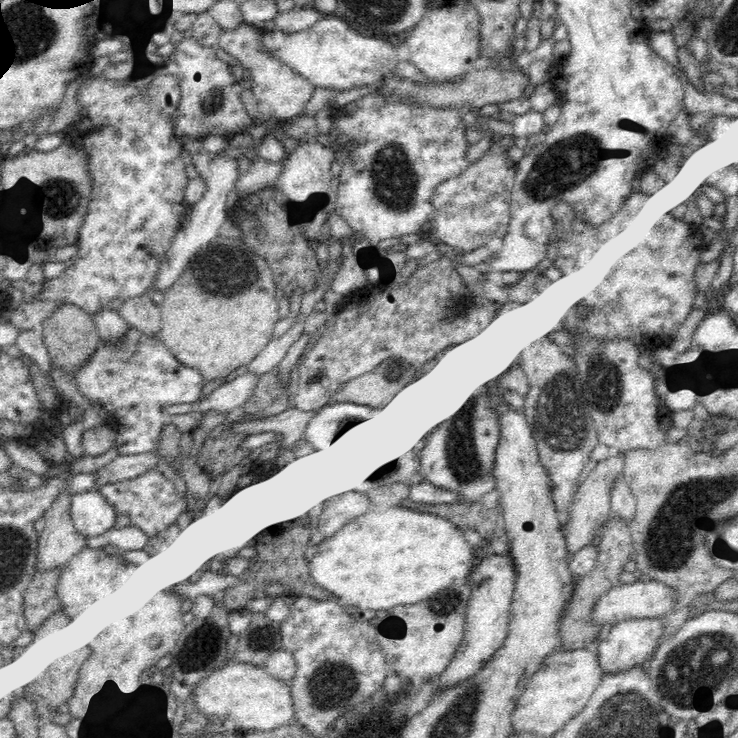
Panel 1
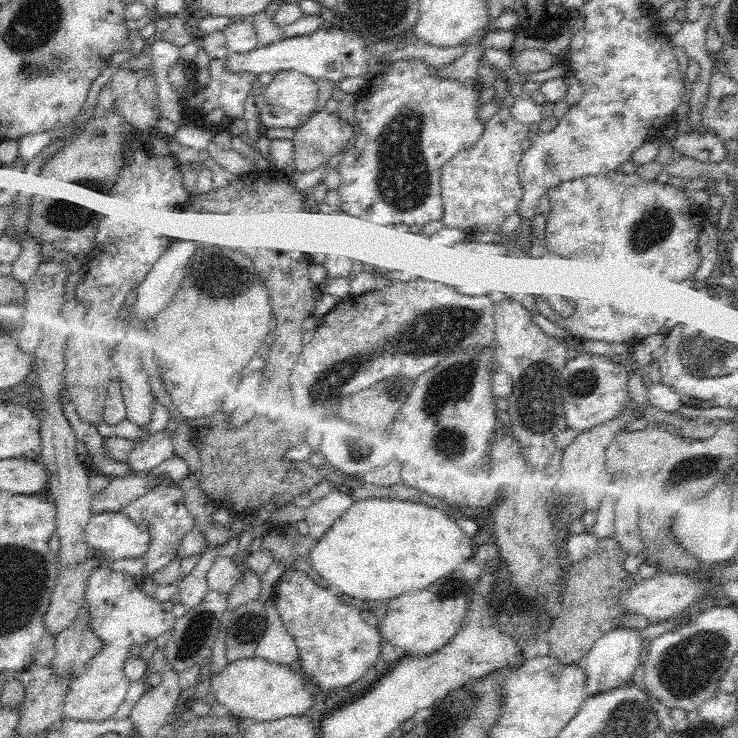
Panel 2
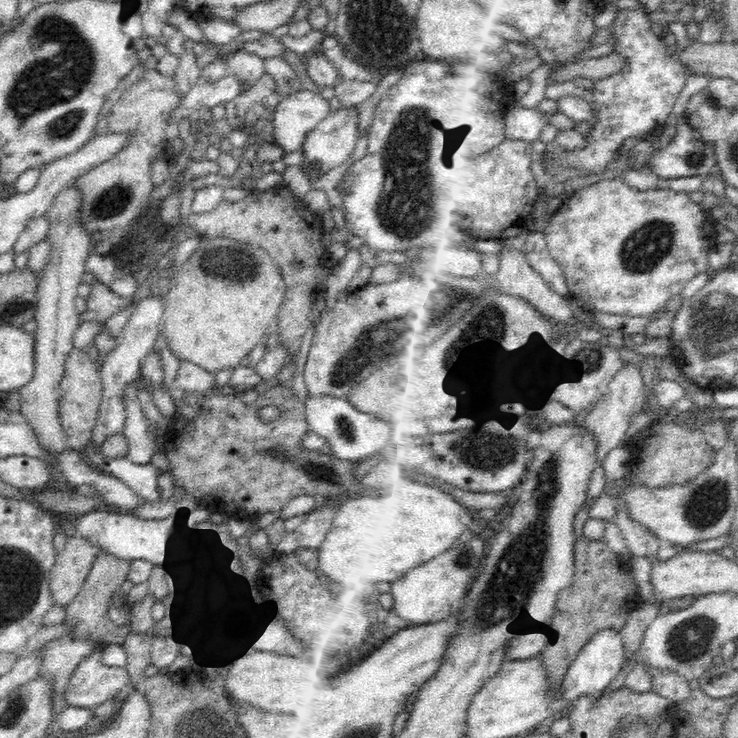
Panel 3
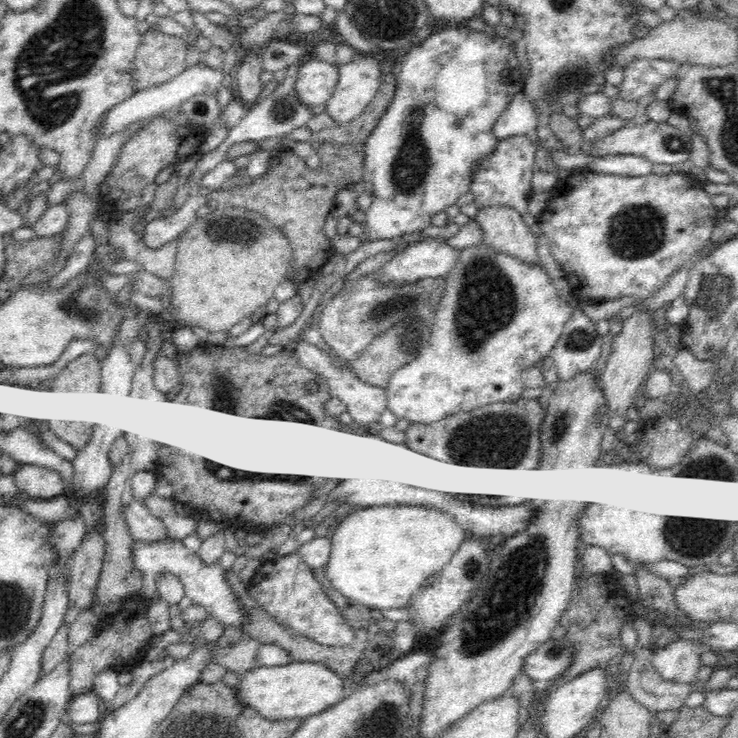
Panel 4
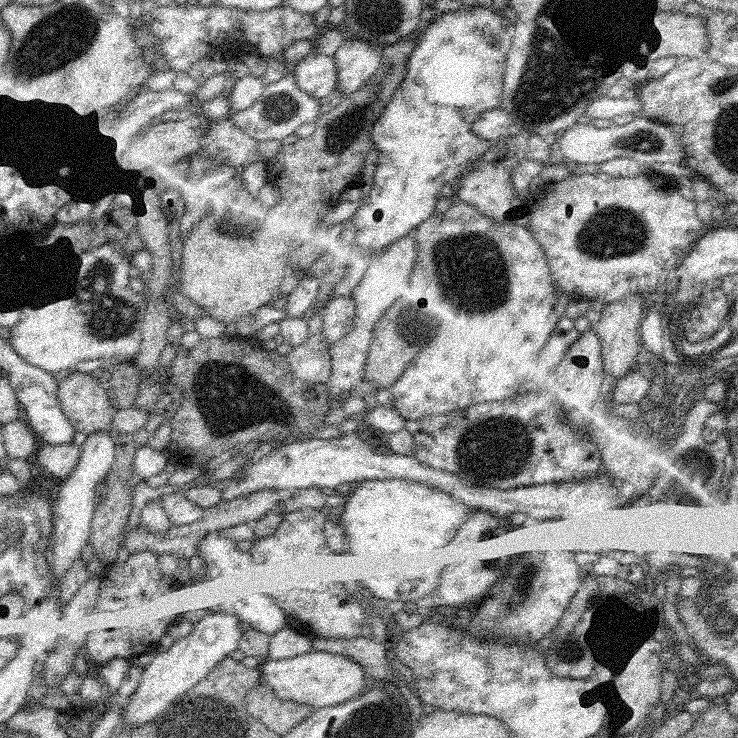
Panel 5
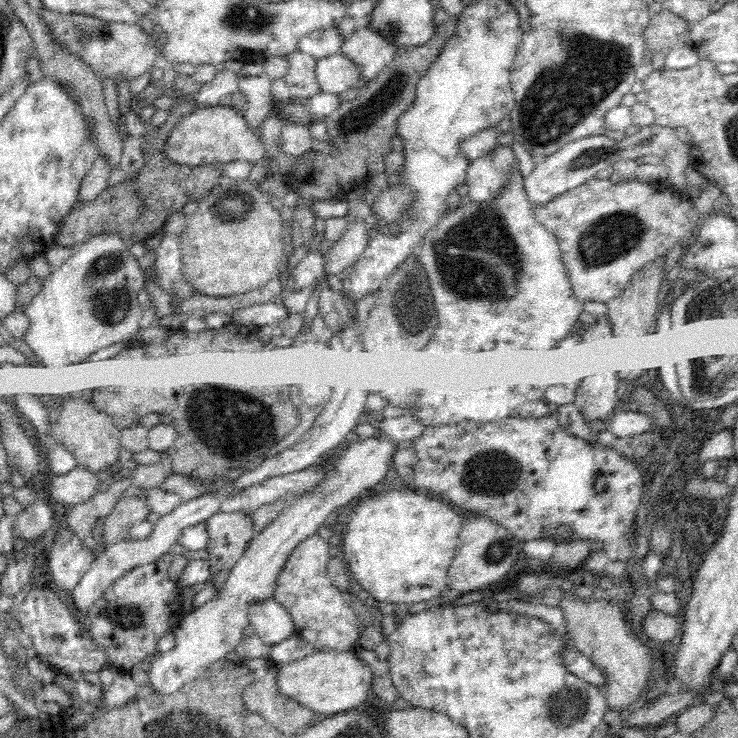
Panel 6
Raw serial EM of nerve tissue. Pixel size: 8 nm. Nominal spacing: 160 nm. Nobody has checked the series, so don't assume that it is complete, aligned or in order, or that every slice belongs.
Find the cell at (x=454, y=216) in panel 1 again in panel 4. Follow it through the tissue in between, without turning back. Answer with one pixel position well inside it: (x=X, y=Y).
(x=504, y=178)

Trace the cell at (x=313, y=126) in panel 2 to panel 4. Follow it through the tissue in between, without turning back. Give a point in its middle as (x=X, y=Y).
(x=358, y=82)

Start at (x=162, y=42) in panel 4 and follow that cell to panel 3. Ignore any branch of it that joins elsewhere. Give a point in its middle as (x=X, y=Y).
(x=114, y=195)

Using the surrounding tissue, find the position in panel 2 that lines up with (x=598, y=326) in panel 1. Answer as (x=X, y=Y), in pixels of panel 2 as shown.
(x=580, y=327)

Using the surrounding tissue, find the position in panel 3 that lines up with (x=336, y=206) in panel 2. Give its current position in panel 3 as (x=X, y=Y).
(x=337, y=233)

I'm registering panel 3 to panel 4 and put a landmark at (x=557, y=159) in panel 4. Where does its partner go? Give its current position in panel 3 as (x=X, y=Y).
(x=556, y=170)

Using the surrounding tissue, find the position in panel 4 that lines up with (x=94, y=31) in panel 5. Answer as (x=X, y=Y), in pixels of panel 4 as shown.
(x=104, y=35)

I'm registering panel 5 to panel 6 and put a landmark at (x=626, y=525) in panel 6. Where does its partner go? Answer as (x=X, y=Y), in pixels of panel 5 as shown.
(x=628, y=498)

